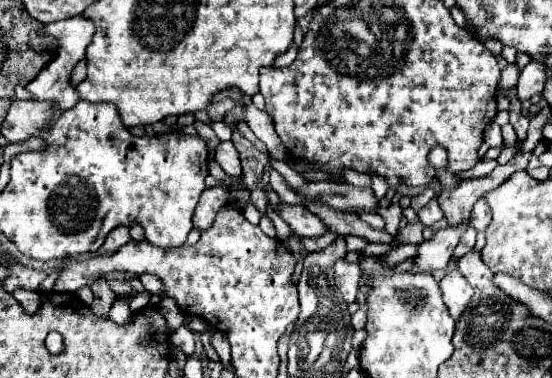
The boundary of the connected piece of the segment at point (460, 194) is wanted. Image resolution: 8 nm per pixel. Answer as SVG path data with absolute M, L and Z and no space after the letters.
M532 153L514 155L506 165L496 165L496 169L490 175L480 177L480 179L460 181L458 187L454 187L450 191L442 191L438 195L438 203L440 203L442 211L444 211L444 217L448 219L448 225L456 227L456 225L468 221L474 203L484 193L488 193L488 191L496 189L500 183L504 183L512 173L526 171L530 157L532 157Z

